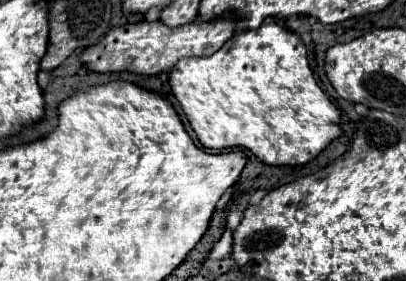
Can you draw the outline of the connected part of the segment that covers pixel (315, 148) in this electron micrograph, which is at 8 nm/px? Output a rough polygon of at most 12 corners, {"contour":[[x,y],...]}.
{"contour":[[268,18],[170,88],[200,144],[314,160],[340,110]]}

